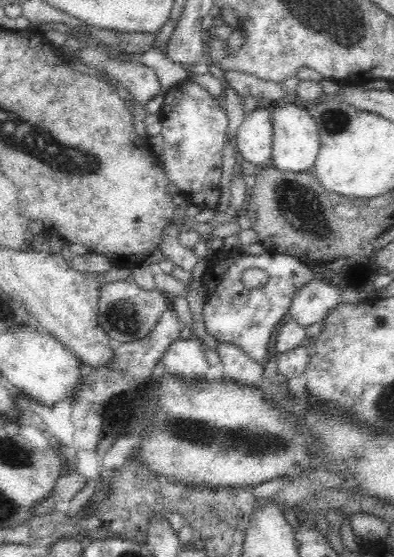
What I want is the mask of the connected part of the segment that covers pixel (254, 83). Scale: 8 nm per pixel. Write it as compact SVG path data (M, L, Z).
M233 69L222 70L221 79L238 91L241 96L251 96L260 99L269 99L274 104L287 100L285 90L274 81L267 81L257 76L235 71Z

